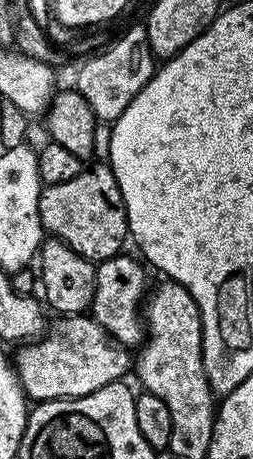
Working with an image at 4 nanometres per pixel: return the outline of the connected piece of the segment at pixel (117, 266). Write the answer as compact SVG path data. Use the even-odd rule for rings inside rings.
M122 253L113 255L110 259L100 260L95 267L95 293L93 294L91 318L108 333L114 343L126 349L136 348L143 339L141 310L143 300L147 295L147 290L145 291L146 268L142 260L137 259L132 259L128 253Z

